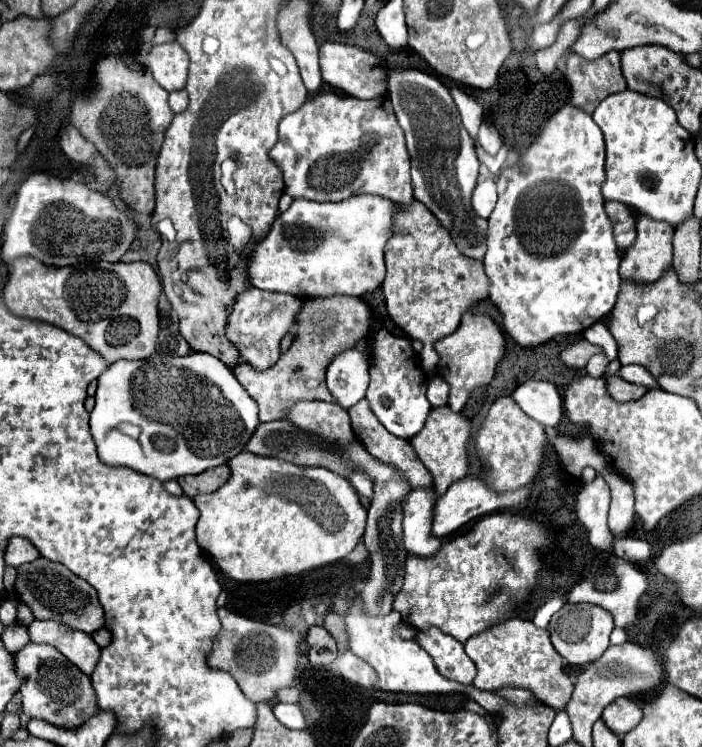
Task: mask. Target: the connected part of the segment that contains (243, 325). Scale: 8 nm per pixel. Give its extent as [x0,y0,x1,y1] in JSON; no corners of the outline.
[225,287,301,371]

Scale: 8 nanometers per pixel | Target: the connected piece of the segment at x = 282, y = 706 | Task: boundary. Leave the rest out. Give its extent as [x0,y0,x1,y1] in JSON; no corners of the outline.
[275,703,305,729]

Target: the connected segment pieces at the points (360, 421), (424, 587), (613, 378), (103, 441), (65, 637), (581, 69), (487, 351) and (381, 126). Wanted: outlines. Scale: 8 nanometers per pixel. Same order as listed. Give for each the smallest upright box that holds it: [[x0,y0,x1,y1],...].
[[349,399,433,489],[393,511,549,643],[605,361,647,403],[91,353,259,483],[29,619,101,675],[567,51,627,113],[435,311,505,413],[269,93,413,205]]

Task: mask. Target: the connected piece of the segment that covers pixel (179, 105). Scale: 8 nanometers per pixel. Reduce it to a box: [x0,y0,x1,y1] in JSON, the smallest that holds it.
[169,89,189,113]

